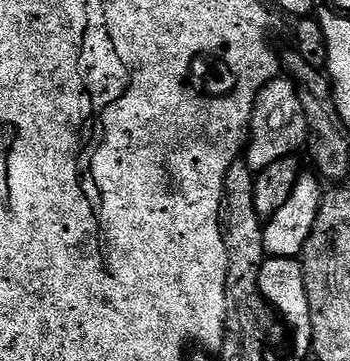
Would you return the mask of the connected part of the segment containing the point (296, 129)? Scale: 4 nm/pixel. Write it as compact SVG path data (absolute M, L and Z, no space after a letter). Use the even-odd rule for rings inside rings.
M279 77L266 83L254 103L254 114L250 116L248 146L244 151L244 162L257 173L268 169L272 161L298 153L308 143L308 128L304 105L298 96L298 88L289 78Z

